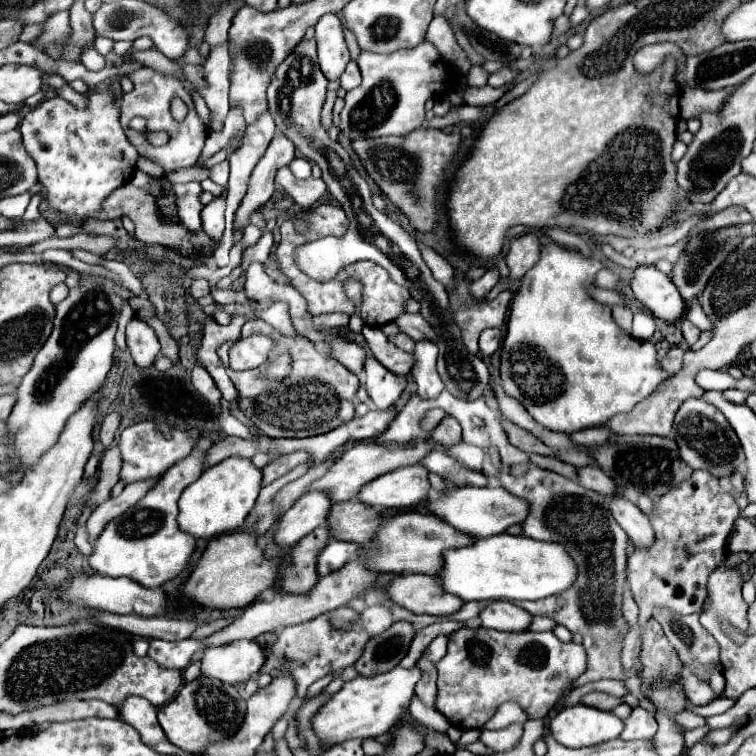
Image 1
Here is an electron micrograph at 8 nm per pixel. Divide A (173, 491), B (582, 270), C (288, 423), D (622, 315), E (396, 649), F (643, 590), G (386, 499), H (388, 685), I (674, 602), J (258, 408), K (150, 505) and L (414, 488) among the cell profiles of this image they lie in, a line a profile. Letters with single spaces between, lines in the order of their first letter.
A K
B
C J
D
E
F I
G L
H

